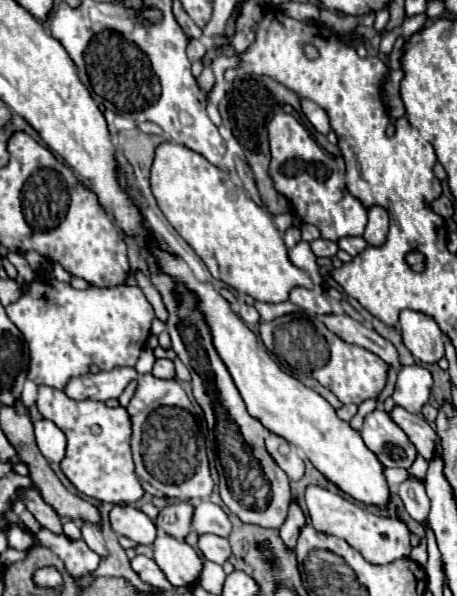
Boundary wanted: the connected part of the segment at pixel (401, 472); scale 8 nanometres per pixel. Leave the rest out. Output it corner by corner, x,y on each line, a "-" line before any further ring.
385,467
385,469
383,469
383,477
385,477
387,483
401,483
403,479
407,479
407,471
405,471
405,469

